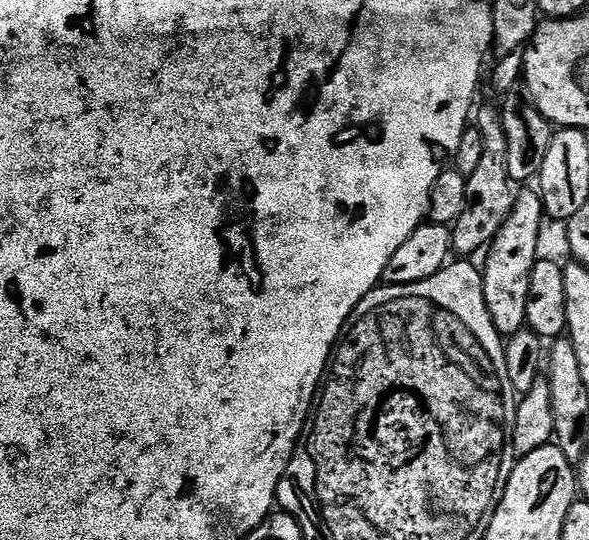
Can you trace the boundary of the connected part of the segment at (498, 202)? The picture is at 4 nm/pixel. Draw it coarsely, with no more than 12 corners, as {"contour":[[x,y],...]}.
{"contour":[[500,107],[475,112],[483,155],[467,177],[465,209],[451,226],[453,252],[473,258],[507,222],[507,174]]}

